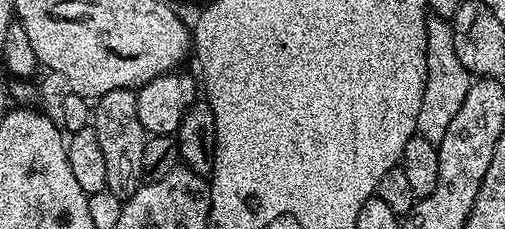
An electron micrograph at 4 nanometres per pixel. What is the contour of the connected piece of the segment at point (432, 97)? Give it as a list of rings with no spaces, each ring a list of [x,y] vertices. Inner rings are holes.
[[[429,16],[425,19],[427,28],[427,80],[423,88],[423,104],[419,104],[419,116],[417,117],[417,133],[422,134],[434,144],[443,140],[447,133],[447,124],[455,120],[459,113],[459,107],[467,97],[467,88],[471,81],[471,75],[467,68],[459,60],[455,53],[455,32],[450,19]]]

